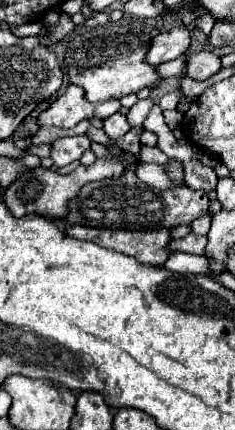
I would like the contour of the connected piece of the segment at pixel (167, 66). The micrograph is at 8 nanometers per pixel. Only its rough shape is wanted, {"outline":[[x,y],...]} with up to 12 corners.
{"outline":[[186,55],[158,65],[162,79],[180,75],[185,68]]}

